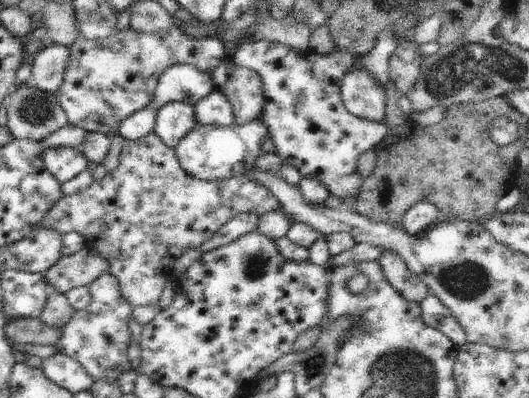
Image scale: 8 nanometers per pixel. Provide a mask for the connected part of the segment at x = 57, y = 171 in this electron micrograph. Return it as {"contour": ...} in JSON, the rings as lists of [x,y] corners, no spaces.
{"contour":[[[51,147],[44,150],[42,161],[60,185],[76,177],[89,166],[88,158],[76,148]]]}

